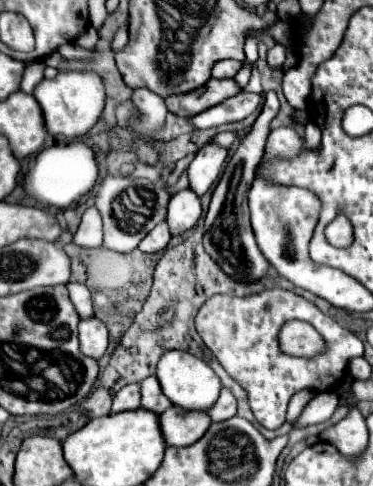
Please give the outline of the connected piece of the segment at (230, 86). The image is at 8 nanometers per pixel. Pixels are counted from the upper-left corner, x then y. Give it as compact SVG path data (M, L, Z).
M210 79L206 85L190 91L190 93L170 95L166 99L166 107L174 115L188 119L188 117L194 117L194 115L222 103L228 97L234 97L236 93L240 93L240 89L234 83L234 79Z

